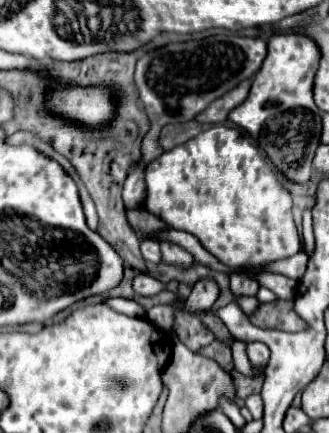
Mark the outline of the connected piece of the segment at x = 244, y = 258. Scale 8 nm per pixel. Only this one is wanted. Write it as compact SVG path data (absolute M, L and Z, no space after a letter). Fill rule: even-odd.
M216 126L164 152L158 160L146 166L144 182L144 208L170 228L194 234L200 244L226 266L266 266L270 262L294 256L300 250L300 234L292 220L290 192L264 162L258 148L252 146L236 128Z

